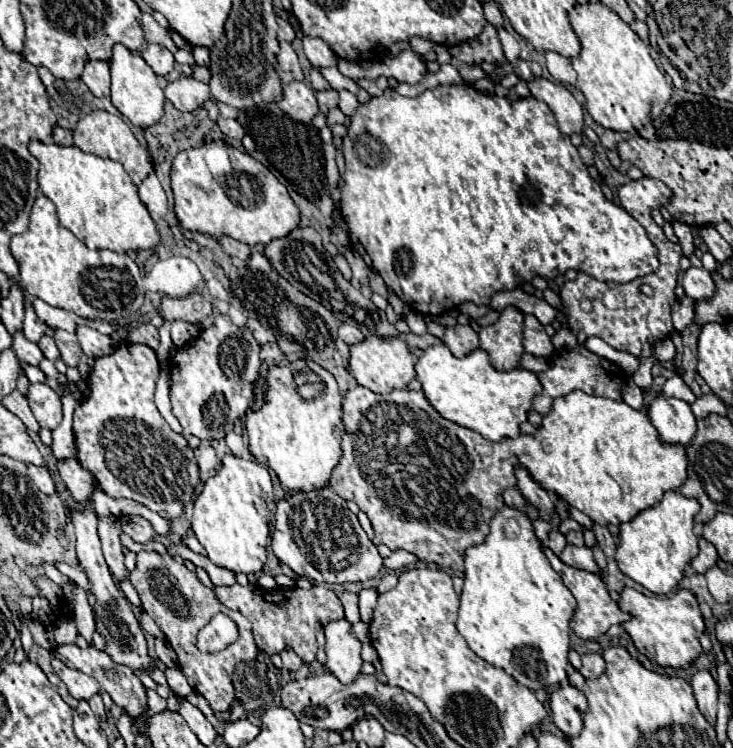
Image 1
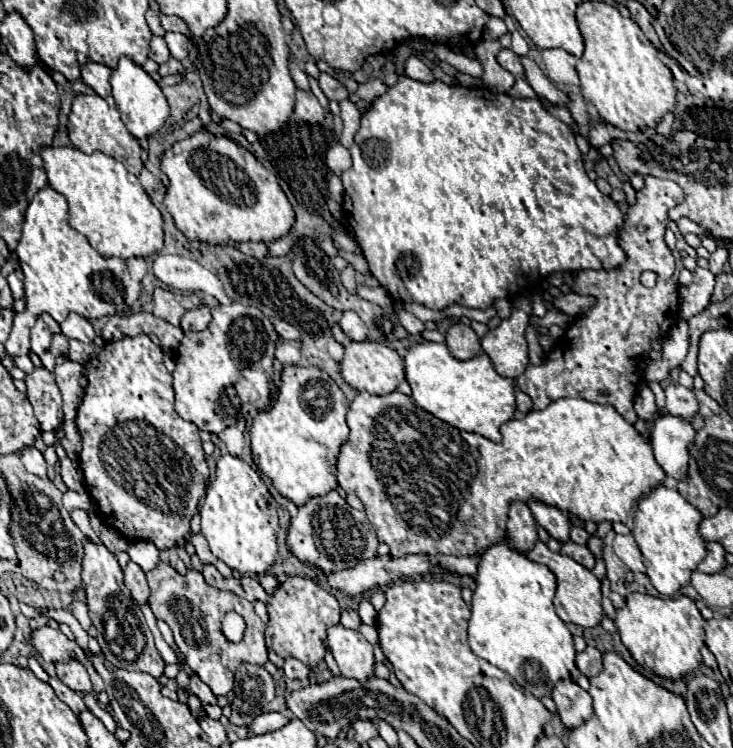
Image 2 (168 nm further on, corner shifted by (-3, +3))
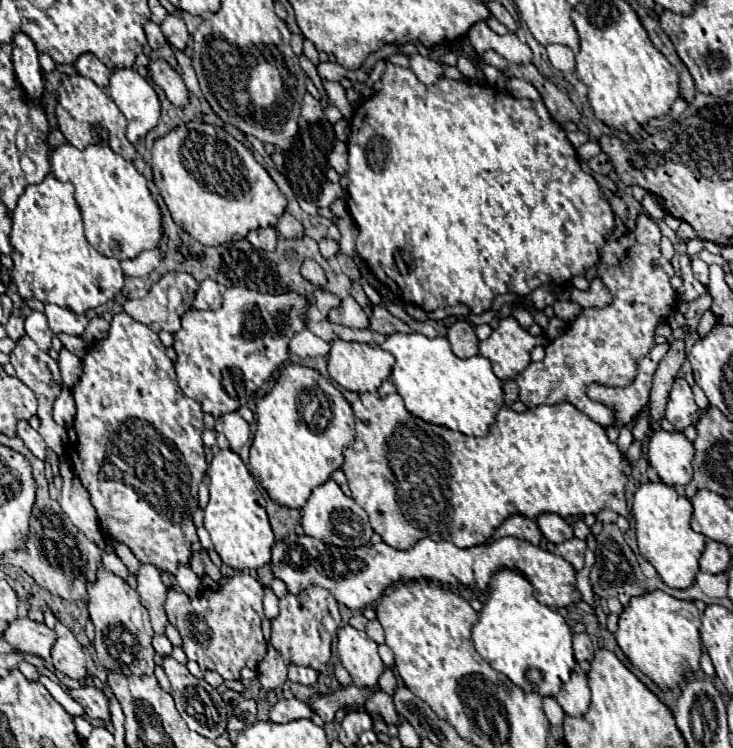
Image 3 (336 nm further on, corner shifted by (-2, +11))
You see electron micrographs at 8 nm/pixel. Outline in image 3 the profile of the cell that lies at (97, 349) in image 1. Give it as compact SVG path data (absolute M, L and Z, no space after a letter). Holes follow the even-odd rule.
M45 302L45 316L49 320L51 330L85 330L89 324L85 316L77 318L75 312L49 302Z

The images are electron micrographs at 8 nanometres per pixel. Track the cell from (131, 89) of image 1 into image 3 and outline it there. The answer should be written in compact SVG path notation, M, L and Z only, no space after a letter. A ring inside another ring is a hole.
M133 68L115 70L109 82L109 96L127 118L127 140L137 144L159 122L161 104L153 86Z

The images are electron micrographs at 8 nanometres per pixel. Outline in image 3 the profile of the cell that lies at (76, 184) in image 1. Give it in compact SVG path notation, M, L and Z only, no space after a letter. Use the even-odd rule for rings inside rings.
M63 144L51 152L51 172L61 182L75 186L75 200L83 214L85 238L103 256L127 260L143 250L153 250L161 238L161 208L151 198L147 180L135 166L105 146L77 150Z

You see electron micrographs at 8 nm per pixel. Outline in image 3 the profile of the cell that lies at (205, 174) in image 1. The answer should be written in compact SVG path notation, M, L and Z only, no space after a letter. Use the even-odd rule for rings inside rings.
M191 120L189 124L179 124L167 136L155 140L153 144L153 178L161 196L171 212L175 224L179 224L187 234L205 246L219 246L231 240L245 238L249 230L275 226L277 218L285 212L287 200L271 180L267 170L253 158L253 152L237 142L223 128L209 126L201 120Z

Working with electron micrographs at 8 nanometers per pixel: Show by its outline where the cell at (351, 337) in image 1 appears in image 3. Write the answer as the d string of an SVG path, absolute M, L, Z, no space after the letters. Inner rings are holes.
M353 296L343 298L337 308L331 308L327 320L341 324L341 326L349 326L349 328L367 328L369 326L365 310L355 302Z

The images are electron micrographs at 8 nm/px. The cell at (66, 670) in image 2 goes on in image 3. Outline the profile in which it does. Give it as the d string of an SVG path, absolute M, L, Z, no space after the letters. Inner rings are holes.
M57 622L55 634L57 634L57 642L51 648L51 660L55 670L67 674L69 678L83 680L87 670L85 670L85 654L81 650L81 644L71 634L71 630L65 628L61 622Z

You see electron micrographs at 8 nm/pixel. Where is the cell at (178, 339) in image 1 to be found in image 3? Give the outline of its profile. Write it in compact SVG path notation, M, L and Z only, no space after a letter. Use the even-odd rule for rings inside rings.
M207 278L201 282L201 288L195 296L193 308L195 310L217 310L221 306L221 288L215 280Z

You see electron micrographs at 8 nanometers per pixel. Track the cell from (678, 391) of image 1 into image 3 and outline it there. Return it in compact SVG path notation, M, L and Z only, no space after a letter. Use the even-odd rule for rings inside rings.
M677 378L669 392L669 402L665 410L665 418L675 426L675 430L685 430L687 426L695 426L699 420L699 408L693 400L691 386L685 378Z

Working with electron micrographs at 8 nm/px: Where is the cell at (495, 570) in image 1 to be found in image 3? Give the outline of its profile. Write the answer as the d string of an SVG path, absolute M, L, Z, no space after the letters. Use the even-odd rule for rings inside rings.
M501 568L491 578L491 592L487 596L487 602L483 604L479 622L473 628L473 644L475 650L491 668L505 674L523 692L537 692L541 696L555 696L559 688L569 680L569 674L575 666L571 648L571 630L565 618L559 612L539 604L533 596L533 586L527 582L527 578L509 568Z

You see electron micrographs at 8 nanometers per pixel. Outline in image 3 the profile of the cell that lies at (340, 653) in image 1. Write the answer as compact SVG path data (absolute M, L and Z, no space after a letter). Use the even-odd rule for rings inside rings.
M353 626L341 628L337 640L337 654L345 670L351 674L353 684L359 688L375 688L385 670L385 664L377 652L377 642Z

